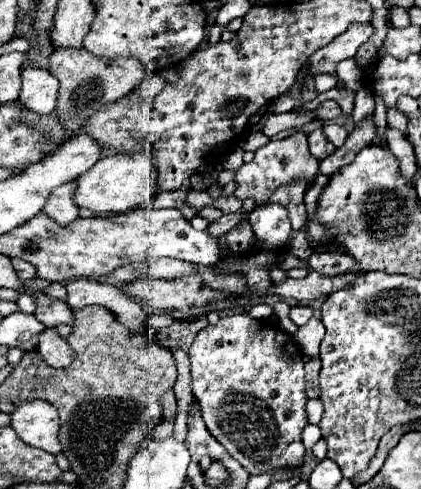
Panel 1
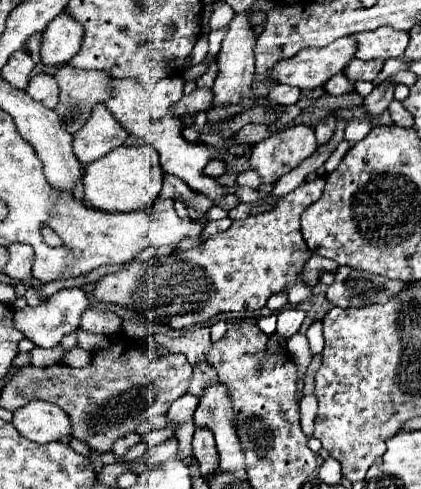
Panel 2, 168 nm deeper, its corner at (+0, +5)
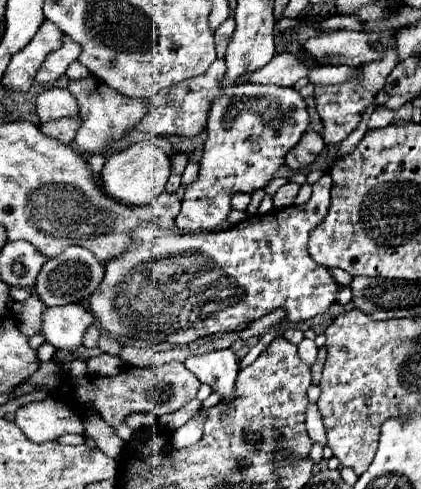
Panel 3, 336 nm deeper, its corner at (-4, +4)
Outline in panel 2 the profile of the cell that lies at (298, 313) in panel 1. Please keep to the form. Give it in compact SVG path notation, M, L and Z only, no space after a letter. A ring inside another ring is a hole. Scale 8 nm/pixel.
M284 308L278 312L278 328L276 334L284 340L288 340L290 336L294 336L302 324L302 320L306 318L304 310L298 308Z

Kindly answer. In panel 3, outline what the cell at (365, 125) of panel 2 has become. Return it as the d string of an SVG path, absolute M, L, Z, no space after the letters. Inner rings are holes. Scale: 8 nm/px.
M378 105L376 111L370 115L370 121L368 121L368 129L378 129L378 127L386 127L394 121L396 117L396 111L388 109L386 105Z

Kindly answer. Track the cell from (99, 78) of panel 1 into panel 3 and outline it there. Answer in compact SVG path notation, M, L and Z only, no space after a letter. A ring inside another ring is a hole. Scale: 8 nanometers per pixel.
M58 119L52 123L42 123L40 131L52 139L58 139L60 143L70 145L74 141L78 127L80 127L80 119Z

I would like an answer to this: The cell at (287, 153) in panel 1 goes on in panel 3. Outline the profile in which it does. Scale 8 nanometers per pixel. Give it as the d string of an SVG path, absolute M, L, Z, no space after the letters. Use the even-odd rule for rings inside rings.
M306 131L300 139L300 143L288 153L286 165L292 169L302 169L308 167L310 163L314 163L314 159L322 153L324 149L324 141L318 133L314 131Z

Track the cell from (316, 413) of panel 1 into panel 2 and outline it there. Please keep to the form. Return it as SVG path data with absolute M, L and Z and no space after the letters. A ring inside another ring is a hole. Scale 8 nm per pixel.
M314 394L304 396L300 400L300 416L302 416L302 430L306 436L312 436L314 430L314 418L316 418L316 410L318 410L318 400Z

